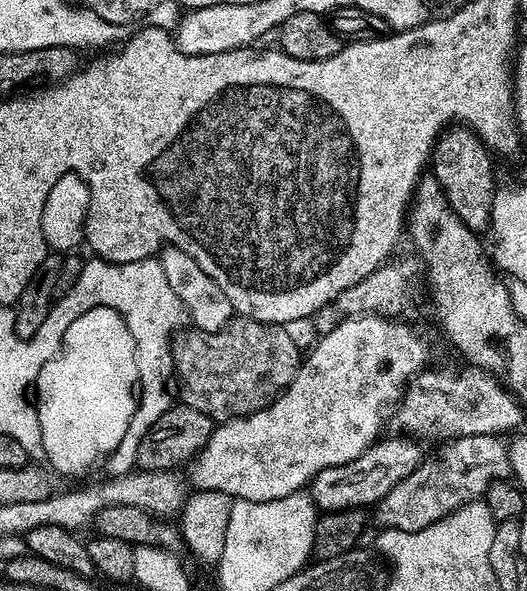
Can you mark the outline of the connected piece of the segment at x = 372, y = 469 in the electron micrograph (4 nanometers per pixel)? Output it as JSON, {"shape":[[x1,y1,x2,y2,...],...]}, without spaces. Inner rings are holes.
{"shape":[[396,434,393,440,381,439,358,458,342,466,330,466,322,470,310,485,312,503,321,513,347,508,367,509,379,504,386,494,390,494,390,490,394,490,394,486,398,486,398,482,402,482,402,478,406,478,406,474,410,474,425,459,426,452,415,443,419,444,415,439]]}

